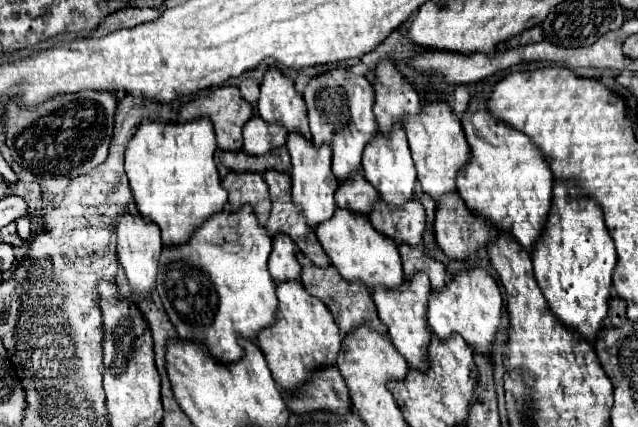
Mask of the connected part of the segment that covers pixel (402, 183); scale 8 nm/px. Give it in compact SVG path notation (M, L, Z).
M394 124L394 130L390 136L380 136L380 132L366 144L364 158L362 158L362 170L366 180L378 190L378 194L390 204L390 206L402 206L414 196L416 186L416 168L410 156L406 132L402 124Z

